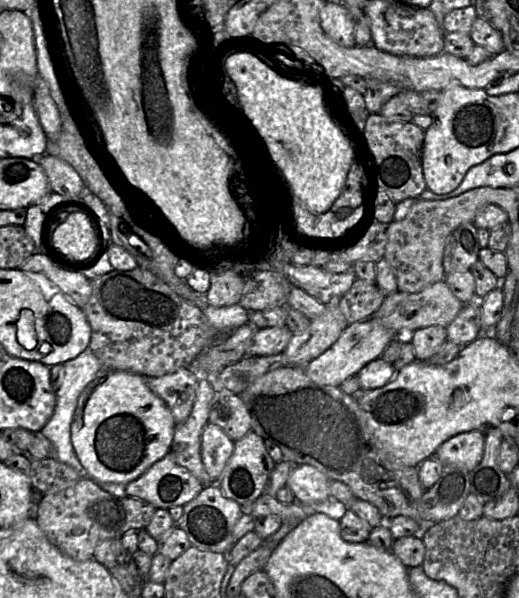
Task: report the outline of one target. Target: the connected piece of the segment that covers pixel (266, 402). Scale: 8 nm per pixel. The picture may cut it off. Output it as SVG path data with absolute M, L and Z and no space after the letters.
M284 366L274 369L258 377L245 391L239 394L240 398L244 401L249 414L251 416L251 431L264 440L268 439L273 441L281 450L283 458L292 462L294 465L311 465L323 472L330 480L340 481L346 484L356 498L365 500L372 505L376 506L384 518L390 519L396 516L406 516L415 520L422 530L436 523L425 523L418 513L418 503L426 491L422 486L418 476L418 466L406 466L399 459L388 453L383 446L371 434L367 425L365 412L360 408L354 396L349 395L342 391L337 386L320 385L312 381L305 372L304 366Z

